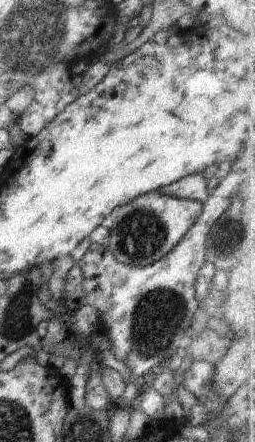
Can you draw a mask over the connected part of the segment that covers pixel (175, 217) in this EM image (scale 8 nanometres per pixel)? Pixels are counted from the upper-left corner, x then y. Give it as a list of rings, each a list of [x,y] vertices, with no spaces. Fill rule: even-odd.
[[[150,191],[125,205],[115,208],[103,221],[108,228],[107,247],[122,264],[145,267],[166,256],[182,240],[200,216],[203,203]]]

